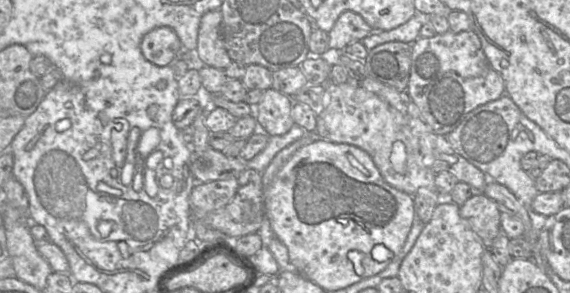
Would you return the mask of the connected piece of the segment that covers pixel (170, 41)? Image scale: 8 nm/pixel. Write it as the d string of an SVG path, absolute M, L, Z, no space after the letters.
M162 26L143 36L140 49L143 56L151 63L156 66L168 66L179 58L183 46L172 28Z

